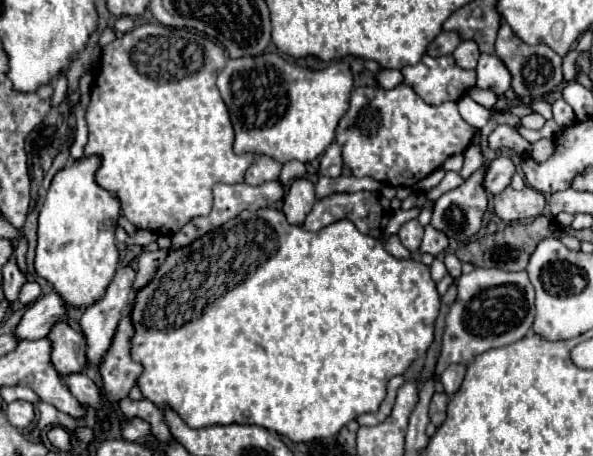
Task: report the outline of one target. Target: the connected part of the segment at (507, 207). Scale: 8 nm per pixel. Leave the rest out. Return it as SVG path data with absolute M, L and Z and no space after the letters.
M507 186L503 192L493 196L495 214L505 222L517 222L525 218L539 216L545 206L545 196L529 186L523 190L513 190Z

